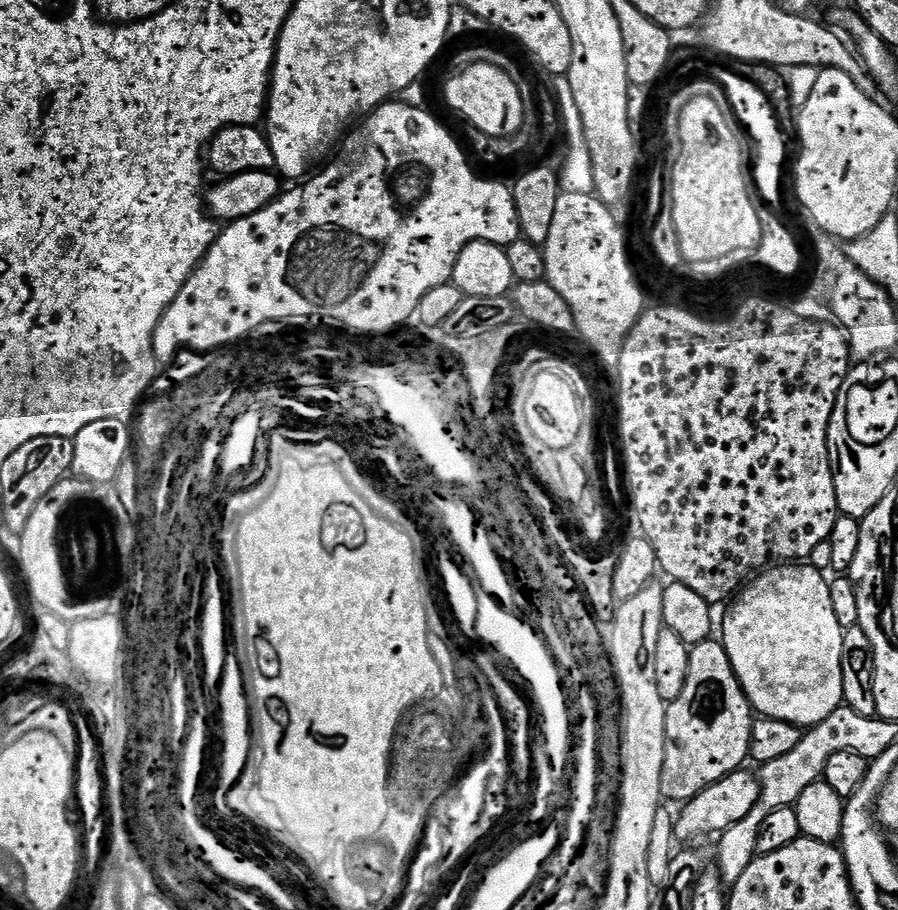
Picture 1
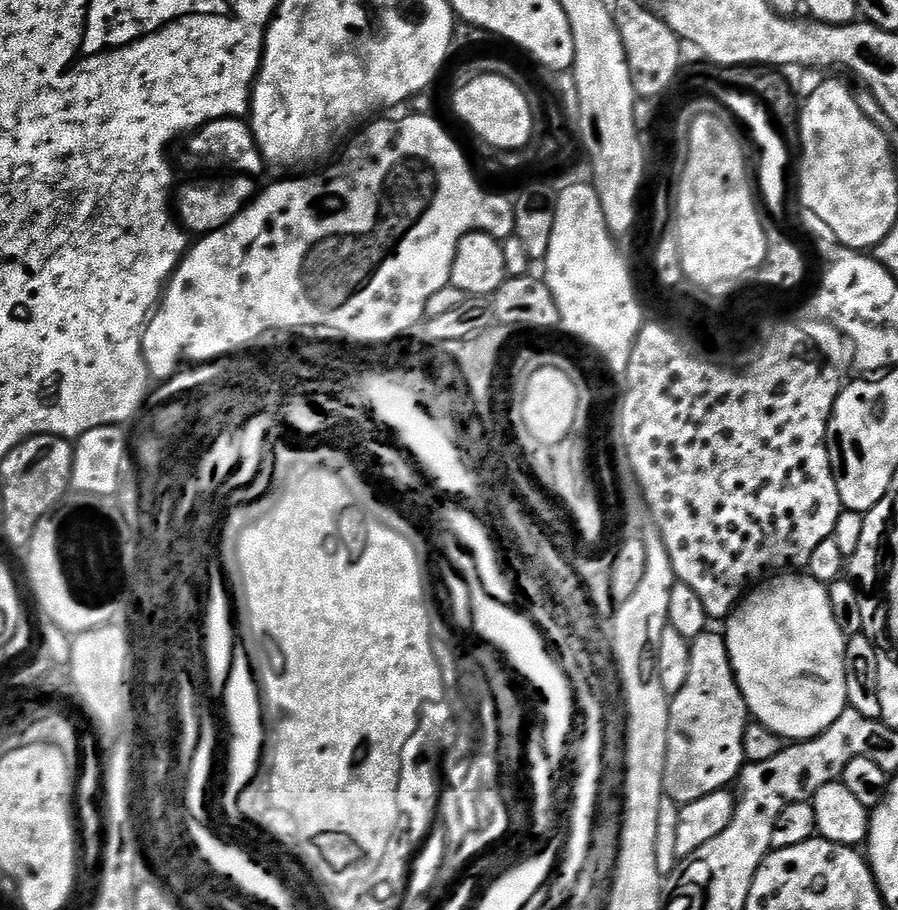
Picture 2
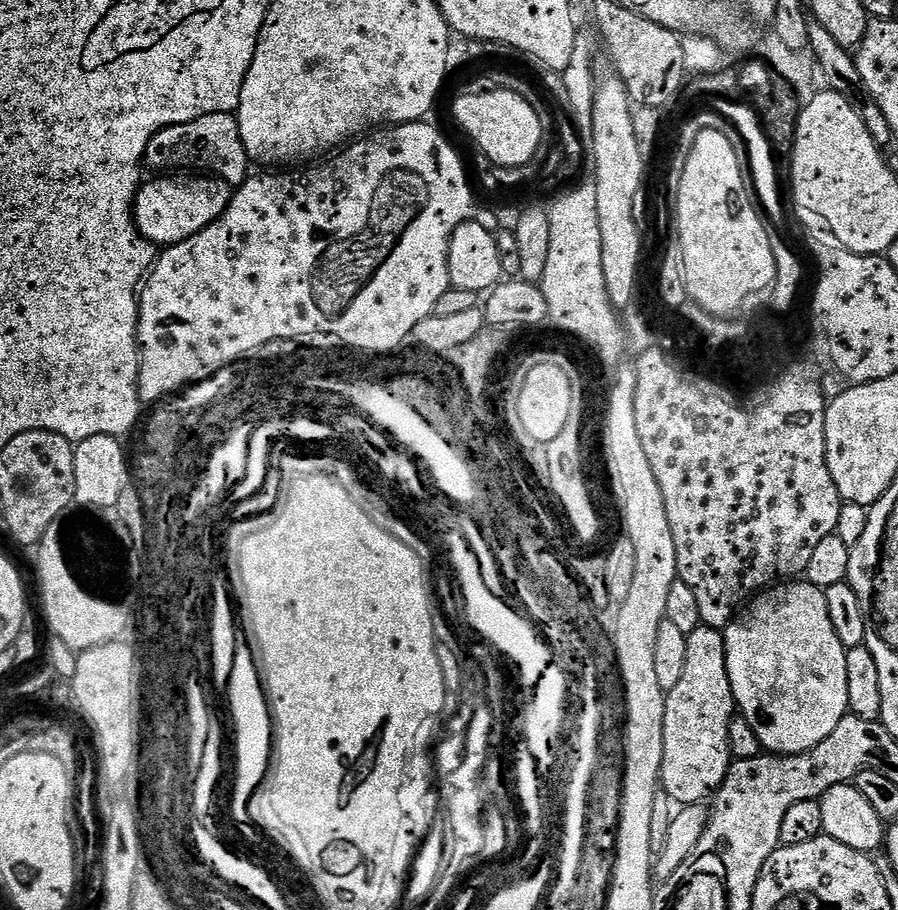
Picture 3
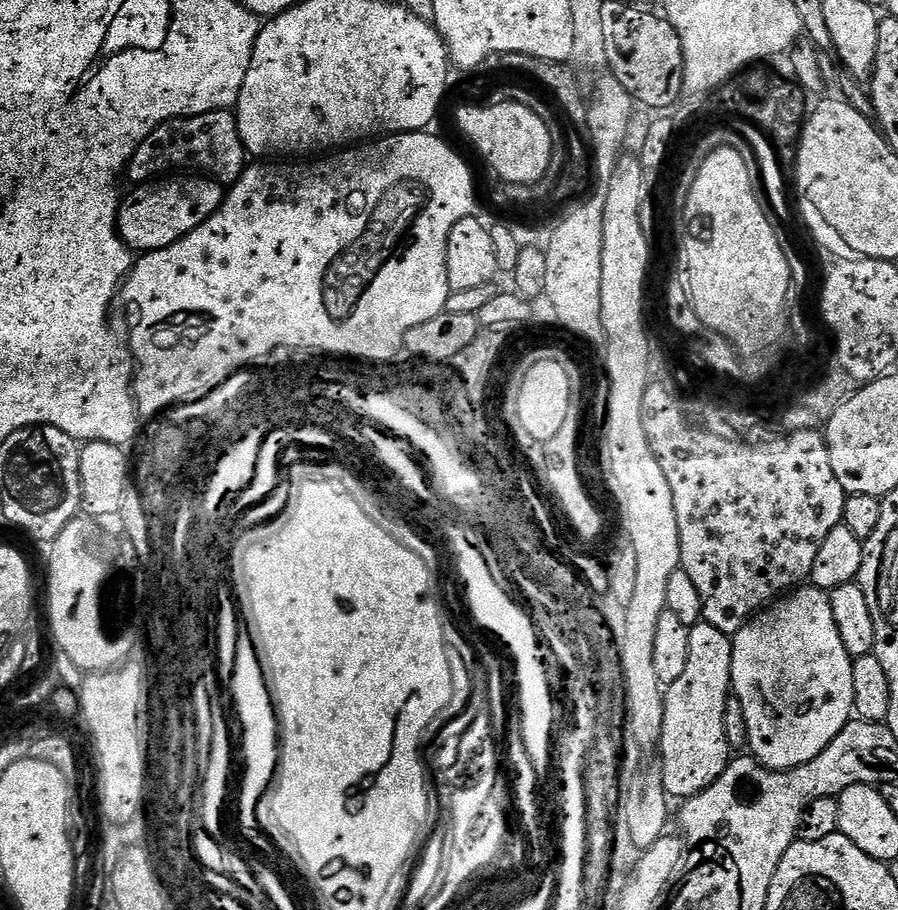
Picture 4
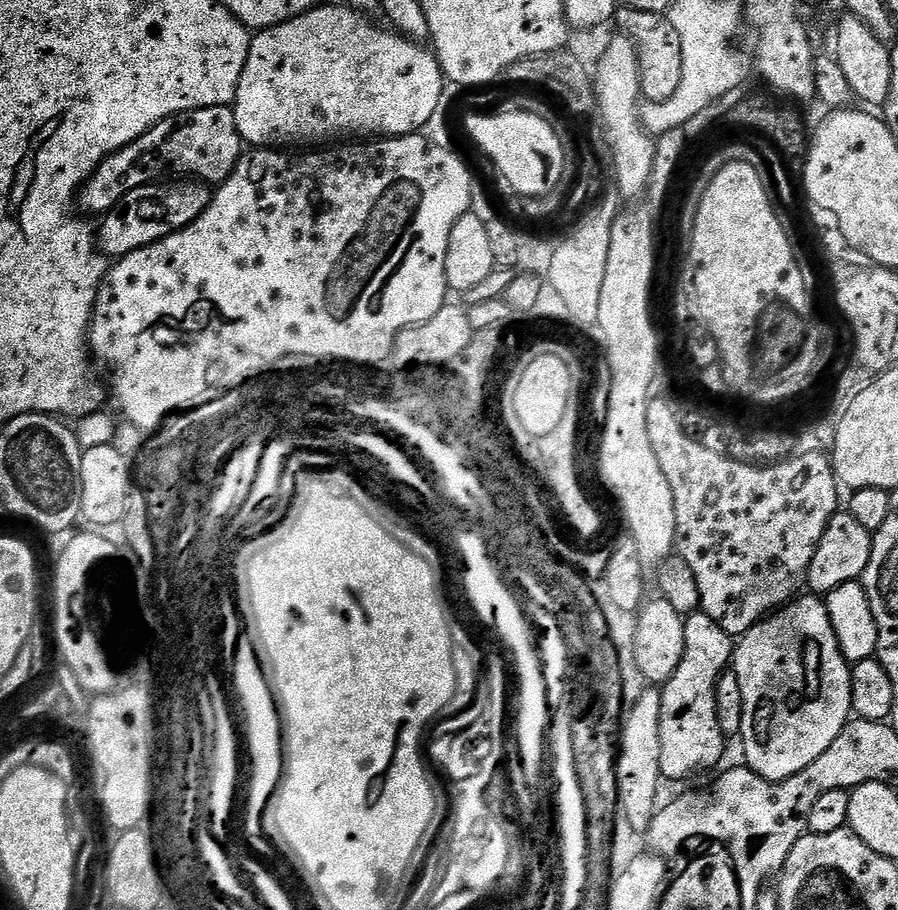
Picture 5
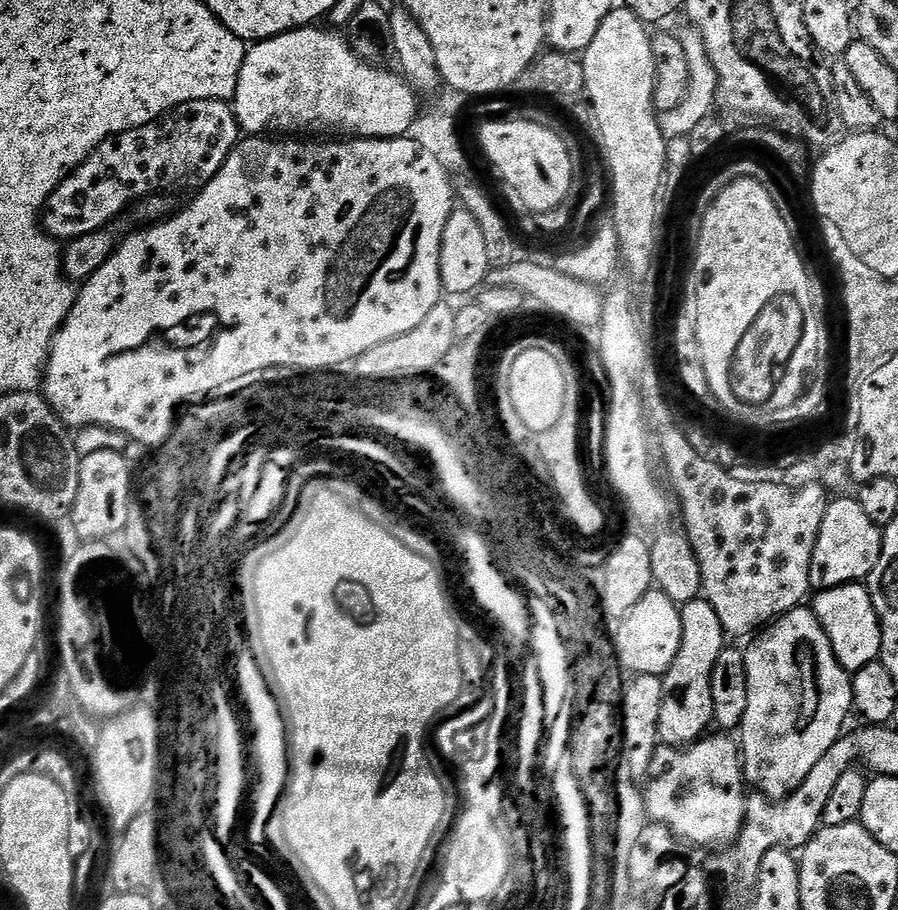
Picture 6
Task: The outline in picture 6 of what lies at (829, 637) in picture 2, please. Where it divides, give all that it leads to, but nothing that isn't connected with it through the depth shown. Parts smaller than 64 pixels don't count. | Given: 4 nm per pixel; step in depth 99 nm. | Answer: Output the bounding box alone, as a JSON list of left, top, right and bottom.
[742,607,854,802]

